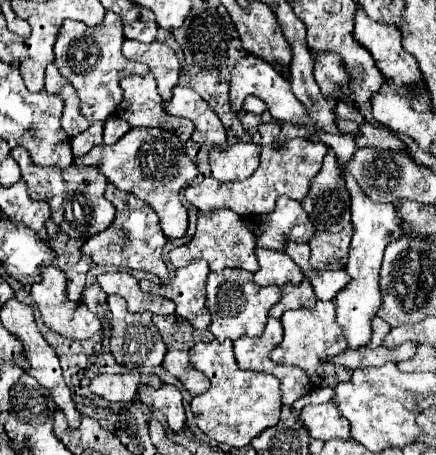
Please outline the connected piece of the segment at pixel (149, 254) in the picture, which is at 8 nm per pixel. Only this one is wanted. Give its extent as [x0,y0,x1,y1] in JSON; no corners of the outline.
[82,183,168,281]

